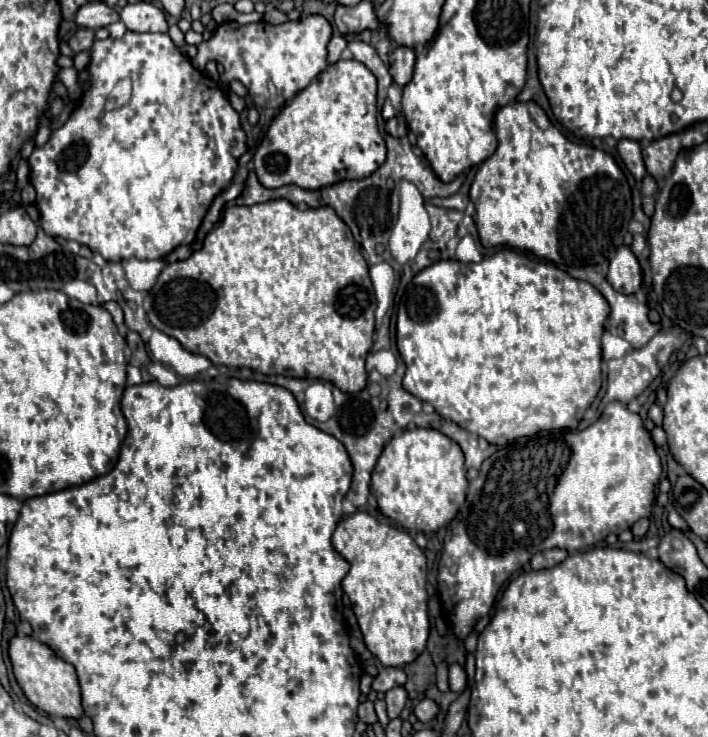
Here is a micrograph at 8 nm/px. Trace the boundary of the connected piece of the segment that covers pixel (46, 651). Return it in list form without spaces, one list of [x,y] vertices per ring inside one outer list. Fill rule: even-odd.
[[[16,636],[10,640],[10,662],[22,692],[38,710],[70,720],[78,720],[80,716],[84,716],[82,692],[80,692],[80,682],[74,666],[64,662],[60,656],[56,656],[54,650],[50,650],[46,644],[30,636],[26,638]]]

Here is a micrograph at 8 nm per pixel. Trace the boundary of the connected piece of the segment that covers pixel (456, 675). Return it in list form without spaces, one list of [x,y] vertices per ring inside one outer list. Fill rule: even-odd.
[[[452,664],[450,666],[450,690],[456,694],[462,694],[466,690],[466,682],[468,682],[468,674],[464,666]]]

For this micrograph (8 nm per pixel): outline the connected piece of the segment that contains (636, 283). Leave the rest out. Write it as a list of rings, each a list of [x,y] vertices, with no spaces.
[[[622,246],[616,256],[610,260],[610,272],[608,282],[618,290],[620,294],[636,294],[642,286],[640,276],[640,264],[630,248]]]

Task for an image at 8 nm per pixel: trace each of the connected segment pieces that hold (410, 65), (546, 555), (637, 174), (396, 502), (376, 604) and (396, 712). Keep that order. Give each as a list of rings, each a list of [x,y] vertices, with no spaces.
[[[398,46],[390,54],[390,74],[394,84],[398,88],[404,88],[412,78],[412,70],[414,70],[414,50]]]
[[[560,548],[544,550],[544,552],[538,552],[538,554],[530,560],[530,566],[532,566],[532,570],[550,568],[550,566],[556,566],[558,562],[562,562],[566,556],[568,556],[568,552],[566,552],[566,550],[560,550]]]
[[[620,140],[618,142],[618,156],[622,158],[622,162],[626,164],[626,168],[630,170],[630,174],[636,180],[642,180],[646,176],[642,150],[640,150],[638,142],[634,142],[634,140]]]
[[[414,428],[394,436],[384,446],[370,484],[378,508],[386,518],[422,534],[438,532],[450,524],[466,500],[466,488],[466,466],[460,446],[432,428]]]
[[[358,510],[352,516],[344,516],[332,536],[334,550],[350,564],[350,572],[342,580],[342,590],[348,594],[352,602],[352,610],[358,618],[358,626],[364,636],[366,648],[378,658],[382,666],[394,666],[400,668],[404,664],[410,664],[416,660],[428,640],[430,622],[428,622],[428,594],[426,594],[426,556],[418,548],[412,536],[408,536],[406,530],[392,526],[392,524],[380,524],[376,518],[372,518],[368,512]]]
[[[396,686],[396,688],[392,688],[392,690],[386,692],[386,698],[384,698],[384,700],[386,700],[386,712],[388,712],[388,718],[400,716],[400,712],[404,710],[406,698],[408,698],[408,694],[406,694],[406,690],[404,690],[402,686]]]

